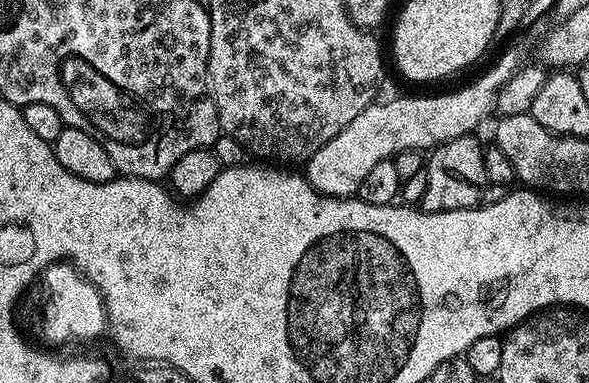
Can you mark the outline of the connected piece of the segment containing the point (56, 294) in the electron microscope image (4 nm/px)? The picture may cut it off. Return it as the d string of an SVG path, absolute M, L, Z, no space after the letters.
M54 262L43 271L43 282L44 278L45 307L41 310L41 334L50 342L50 347L65 346L68 342L93 342L100 334L106 333L105 302L101 293L72 262Z

